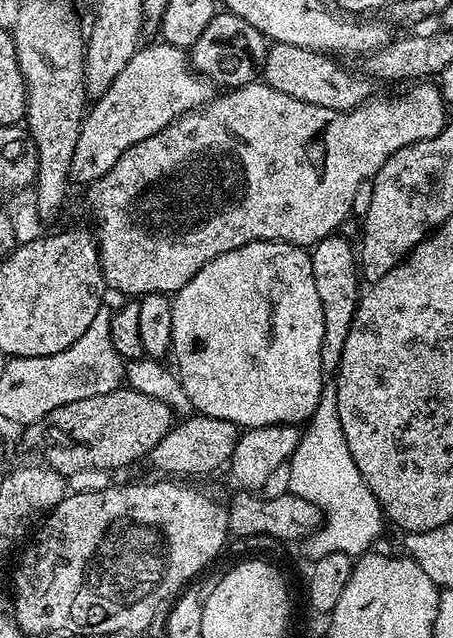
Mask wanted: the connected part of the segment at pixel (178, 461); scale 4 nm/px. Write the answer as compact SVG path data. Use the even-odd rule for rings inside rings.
M191 414L188 420L172 423L171 428L153 446L149 463L160 468L160 473L174 474L179 478L195 478L191 476L207 476L219 467L226 465L231 459L233 450L239 441L240 428L233 422L225 422L221 418L209 418L198 414Z

